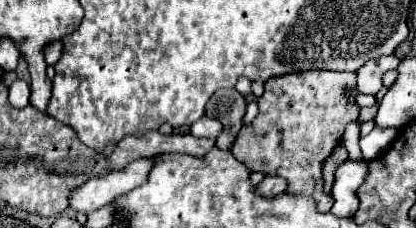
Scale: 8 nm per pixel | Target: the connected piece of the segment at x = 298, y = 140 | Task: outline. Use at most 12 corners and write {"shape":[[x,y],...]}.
{"shape":[[355,73],[265,83],[231,153],[331,211],[323,163],[359,117]]}

